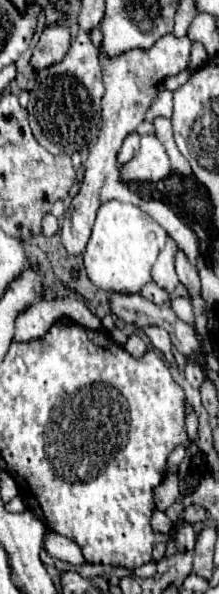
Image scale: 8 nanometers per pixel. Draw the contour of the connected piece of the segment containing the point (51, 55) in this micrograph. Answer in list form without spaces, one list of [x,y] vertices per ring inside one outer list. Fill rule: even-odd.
[[[47,26],[39,38],[39,44],[33,50],[31,64],[41,70],[55,62],[61,62],[71,46],[71,32],[67,26]]]

